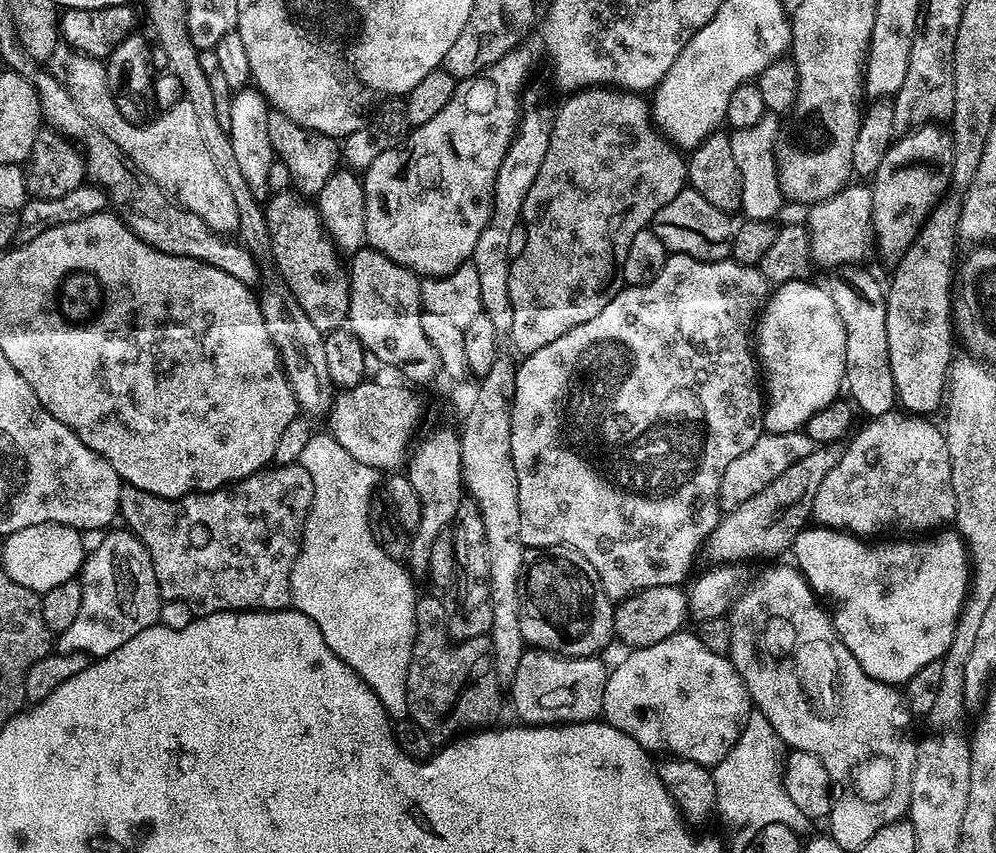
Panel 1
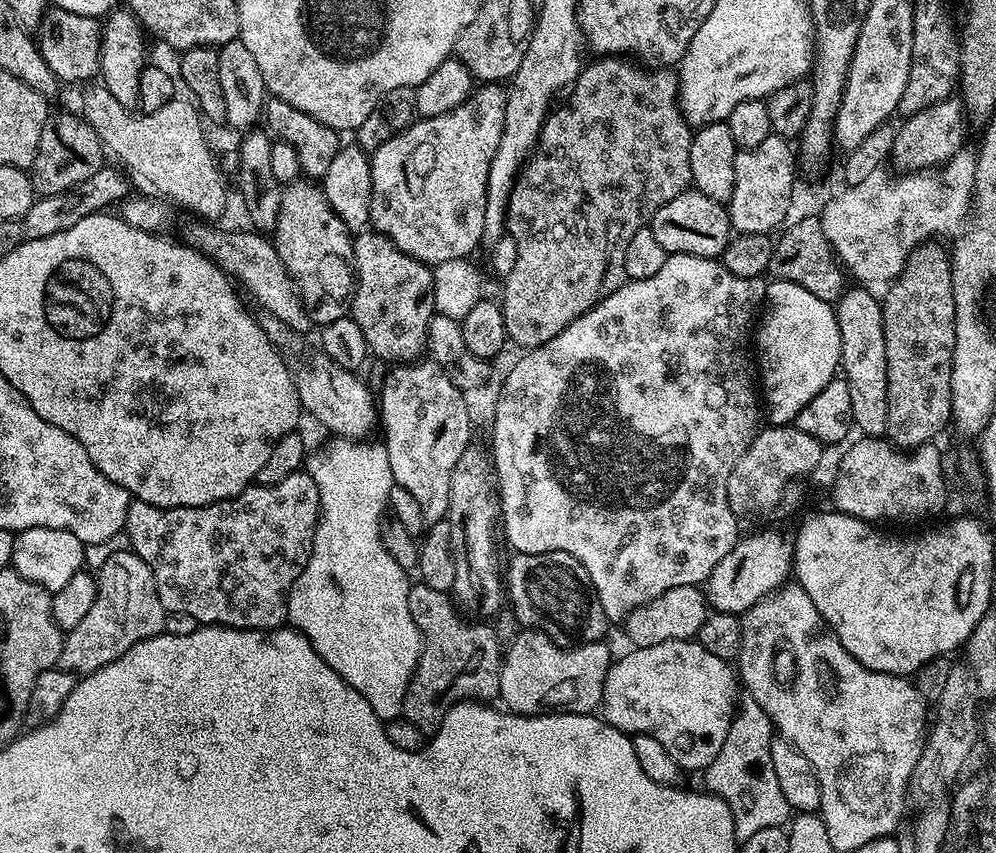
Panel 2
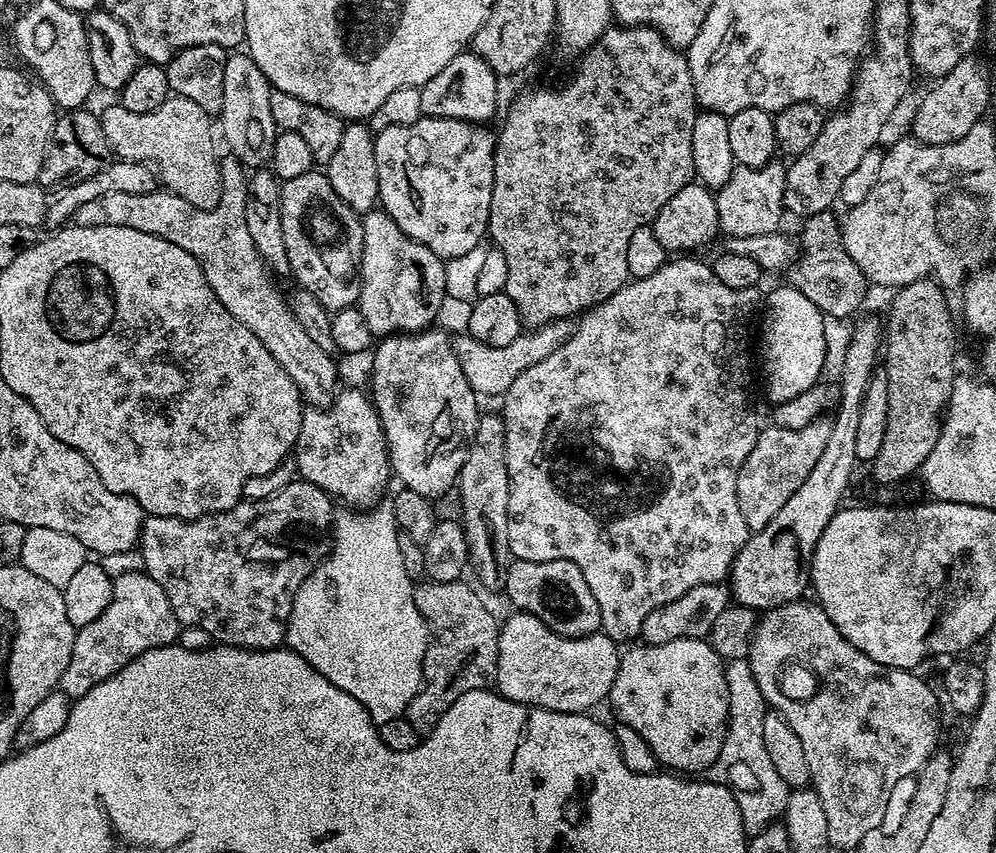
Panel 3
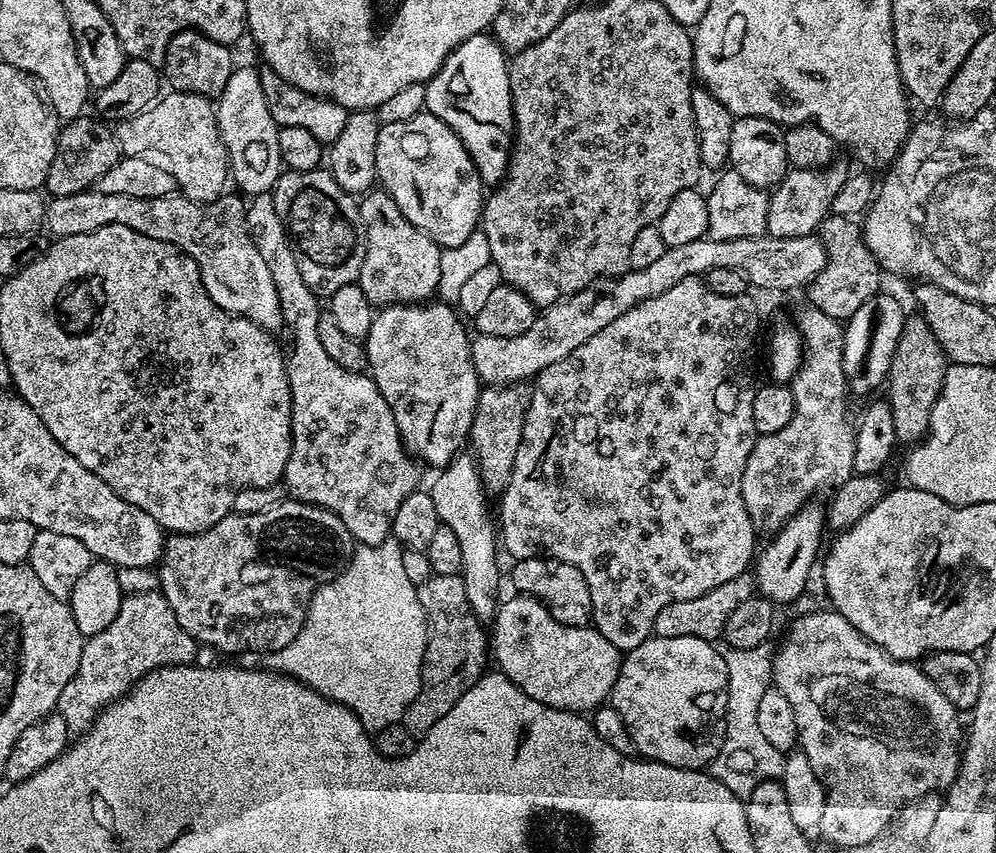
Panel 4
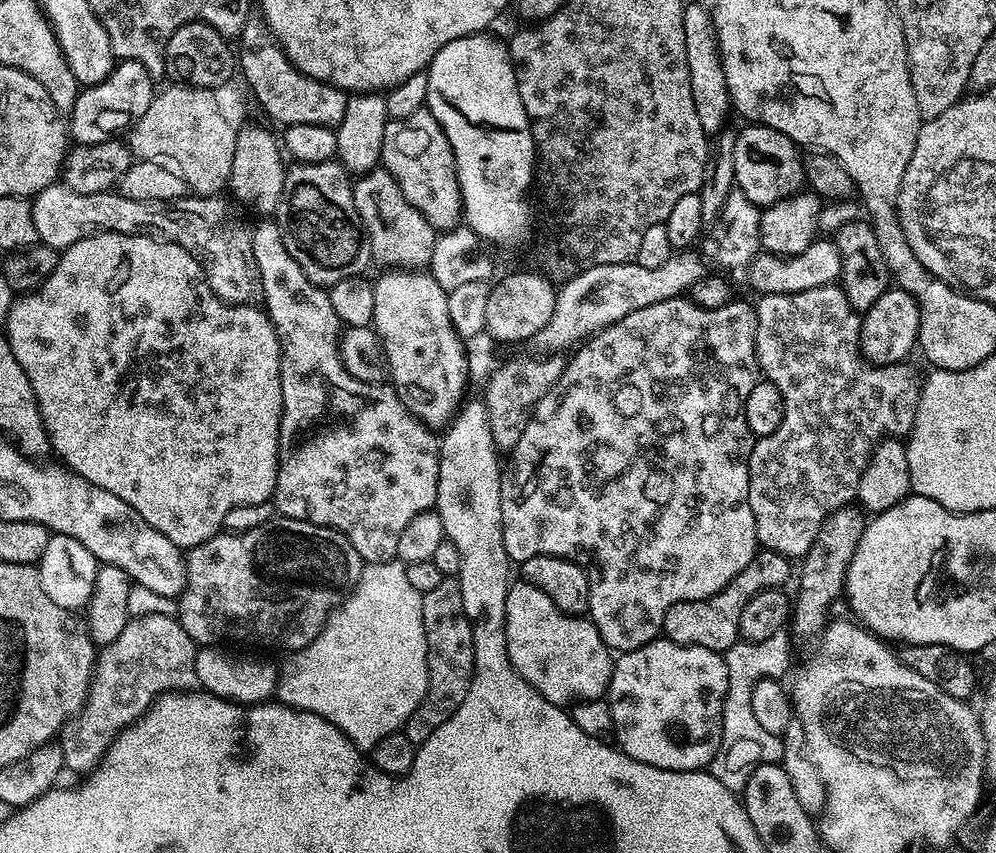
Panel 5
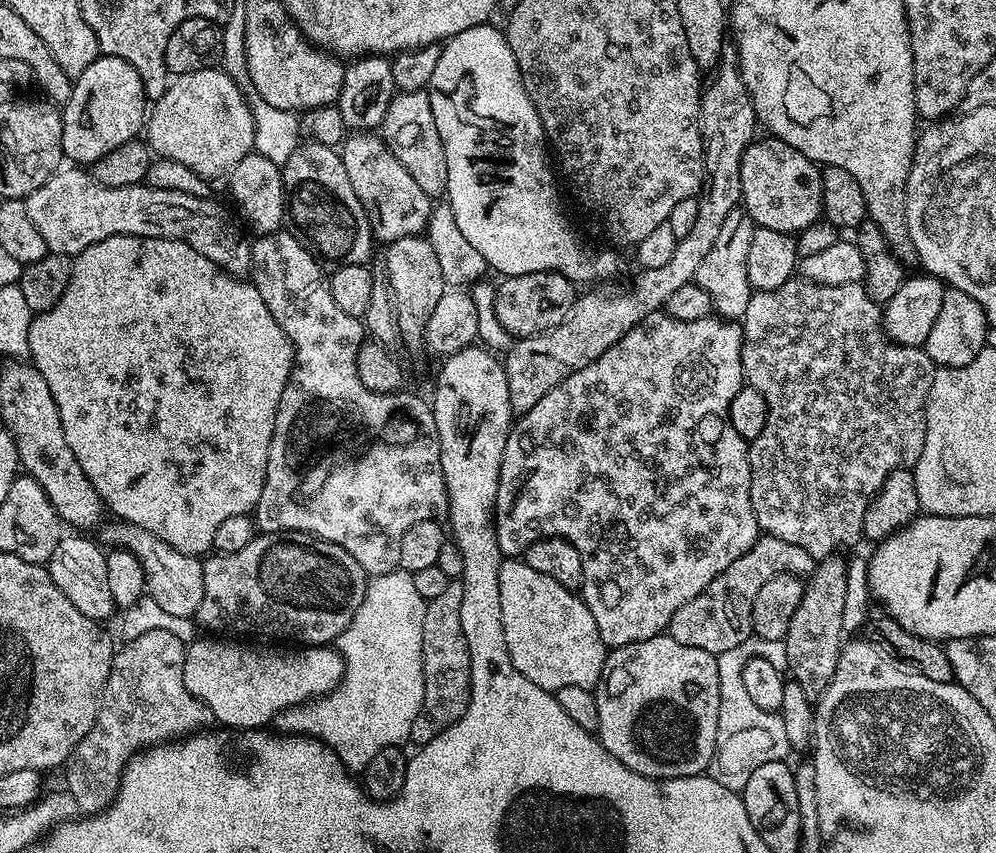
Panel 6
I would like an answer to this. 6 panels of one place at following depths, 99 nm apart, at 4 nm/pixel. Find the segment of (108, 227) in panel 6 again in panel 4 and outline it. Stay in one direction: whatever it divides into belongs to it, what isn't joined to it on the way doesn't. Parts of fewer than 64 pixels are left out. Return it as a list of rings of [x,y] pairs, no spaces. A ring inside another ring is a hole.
[[[85,190],[49,199],[46,204],[46,228],[53,232],[53,237],[59,238],[90,234],[102,226],[117,224],[130,226],[130,230],[138,230],[138,234],[146,234],[155,240],[170,242],[194,258],[206,286],[206,294],[214,298],[218,307],[232,316],[245,316],[265,332],[276,334],[279,328],[285,327],[278,290],[274,290],[274,278],[270,278],[266,261],[262,254],[258,254],[258,246],[254,246],[248,233],[244,217],[245,201],[240,201],[241,197],[236,196],[225,194],[213,204],[196,204],[182,194],[139,200],[126,194]]]

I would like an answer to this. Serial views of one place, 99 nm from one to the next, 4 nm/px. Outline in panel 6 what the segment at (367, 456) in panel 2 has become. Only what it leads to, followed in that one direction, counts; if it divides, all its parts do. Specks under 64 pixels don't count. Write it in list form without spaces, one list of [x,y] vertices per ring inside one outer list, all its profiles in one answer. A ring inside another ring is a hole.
[[[397,570],[373,576],[350,626],[340,635],[338,651],[344,660],[344,677],[329,696],[281,712],[274,724],[288,734],[311,736],[332,749],[349,770],[363,770],[383,748],[403,745],[424,705],[424,663],[422,662],[422,618],[426,601],[414,586],[412,573]]]

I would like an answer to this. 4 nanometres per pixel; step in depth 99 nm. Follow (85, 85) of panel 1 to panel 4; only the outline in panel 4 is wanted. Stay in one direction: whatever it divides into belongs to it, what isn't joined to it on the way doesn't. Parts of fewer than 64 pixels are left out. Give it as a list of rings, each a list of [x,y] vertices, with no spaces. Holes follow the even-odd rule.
[[[172,90],[167,94],[161,95],[146,111],[131,116],[129,120],[119,121],[115,125],[114,135],[120,144],[121,153],[124,156],[143,158],[153,166],[166,170],[166,174],[170,174],[170,178],[176,180],[177,189],[186,199],[193,200],[196,204],[213,204],[225,195],[224,183],[228,184],[230,180],[228,154],[219,134],[219,126],[216,124],[216,109],[213,101],[209,97],[189,92]]]

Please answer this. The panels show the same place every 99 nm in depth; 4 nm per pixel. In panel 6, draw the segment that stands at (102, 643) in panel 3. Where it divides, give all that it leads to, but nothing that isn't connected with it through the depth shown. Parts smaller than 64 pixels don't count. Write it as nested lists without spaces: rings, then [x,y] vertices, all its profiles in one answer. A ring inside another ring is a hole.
[[[152,628],[141,636],[136,636],[124,649],[112,657],[112,669],[100,695],[100,709],[94,726],[78,742],[78,746],[68,758],[63,769],[66,791],[78,802],[80,812],[100,814],[110,807],[120,789],[120,780],[124,776],[124,767],[132,761],[133,756],[145,748],[155,748],[157,744],[167,744],[177,738],[187,737],[207,729],[213,723],[211,710],[201,700],[196,700],[190,690],[186,690],[184,663],[186,662],[186,644],[180,641],[168,628]]]

